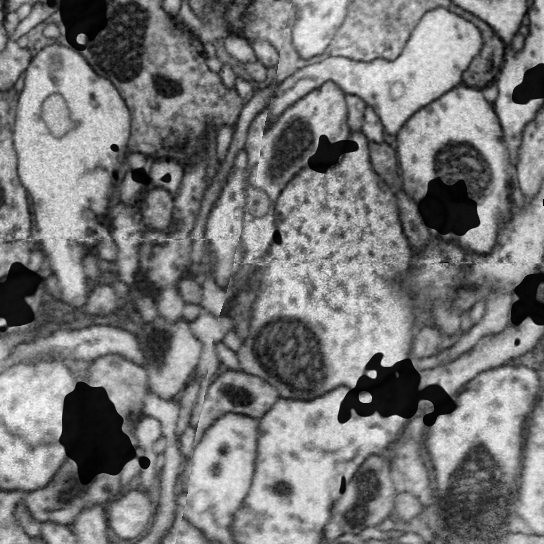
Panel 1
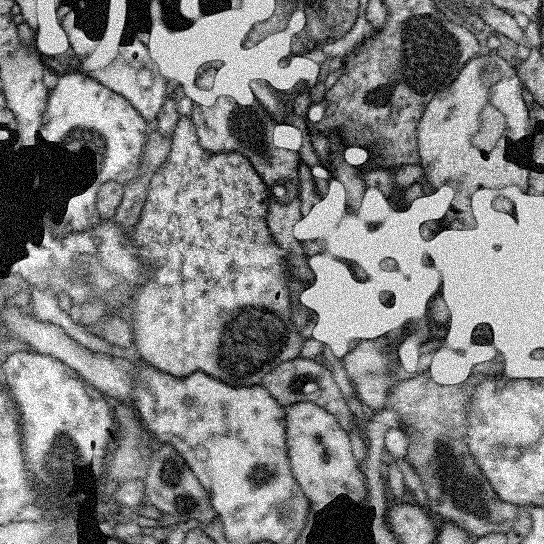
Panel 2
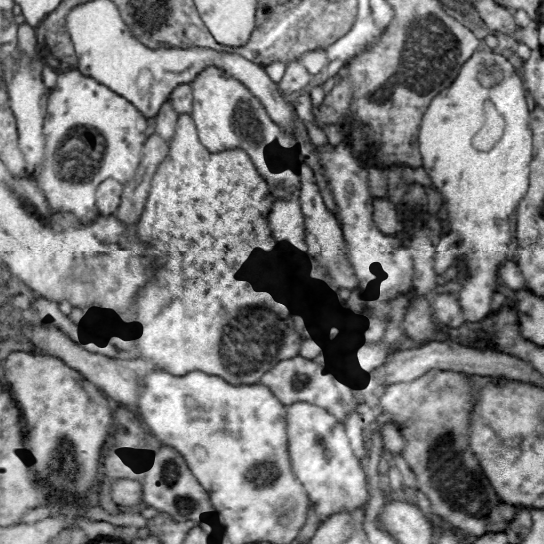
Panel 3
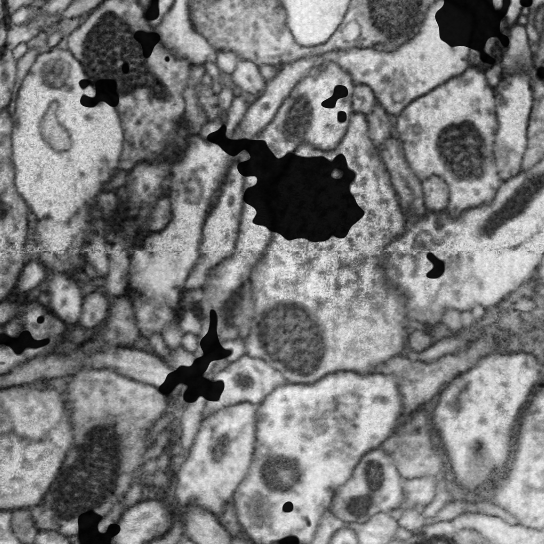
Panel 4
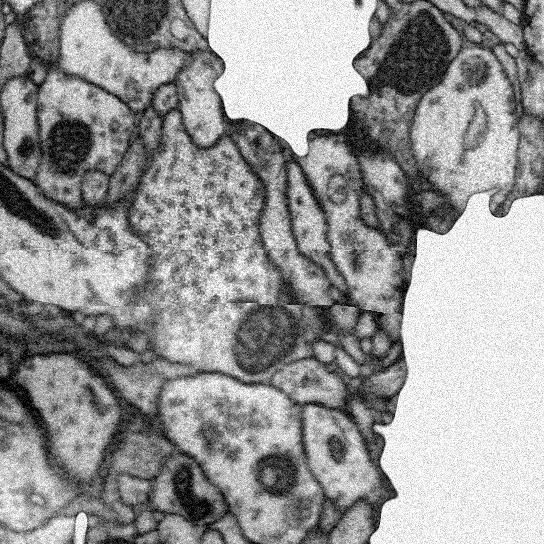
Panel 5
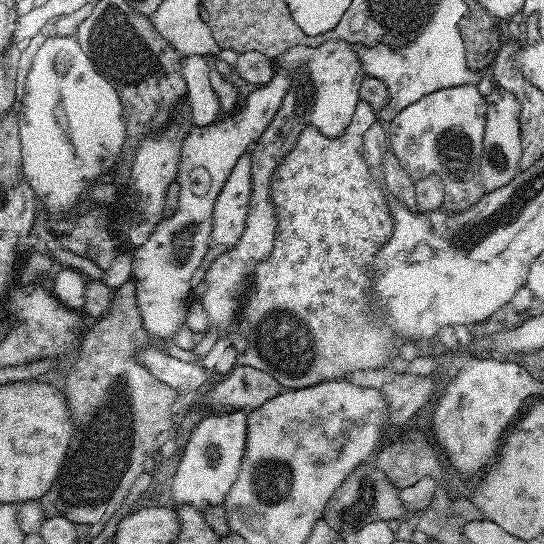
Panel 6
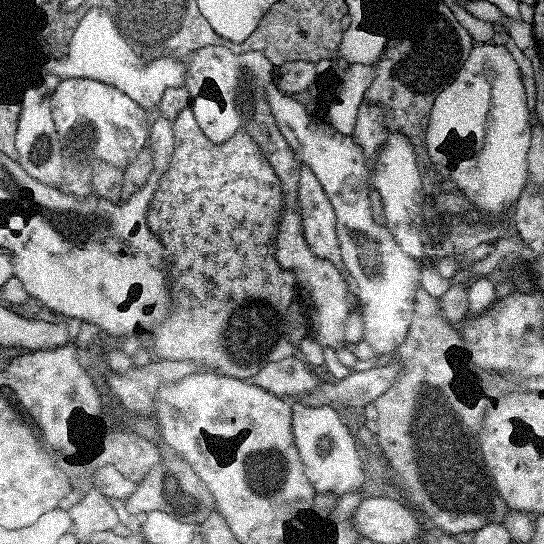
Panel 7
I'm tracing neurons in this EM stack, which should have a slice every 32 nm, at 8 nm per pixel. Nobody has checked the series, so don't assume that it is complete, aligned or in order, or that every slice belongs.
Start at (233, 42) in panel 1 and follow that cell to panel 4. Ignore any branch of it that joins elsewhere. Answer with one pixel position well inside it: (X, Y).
(225, 63)

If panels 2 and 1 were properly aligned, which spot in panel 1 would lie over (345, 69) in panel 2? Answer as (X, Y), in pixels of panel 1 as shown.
(200, 57)

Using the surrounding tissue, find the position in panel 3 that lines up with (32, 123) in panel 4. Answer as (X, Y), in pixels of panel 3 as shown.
(511, 123)

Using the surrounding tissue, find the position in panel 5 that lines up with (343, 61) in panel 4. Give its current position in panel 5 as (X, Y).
(187, 60)

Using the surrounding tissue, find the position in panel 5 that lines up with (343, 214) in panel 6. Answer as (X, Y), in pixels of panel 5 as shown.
(180, 204)

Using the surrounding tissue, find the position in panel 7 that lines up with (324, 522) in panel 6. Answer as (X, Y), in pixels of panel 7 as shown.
(212, 513)

